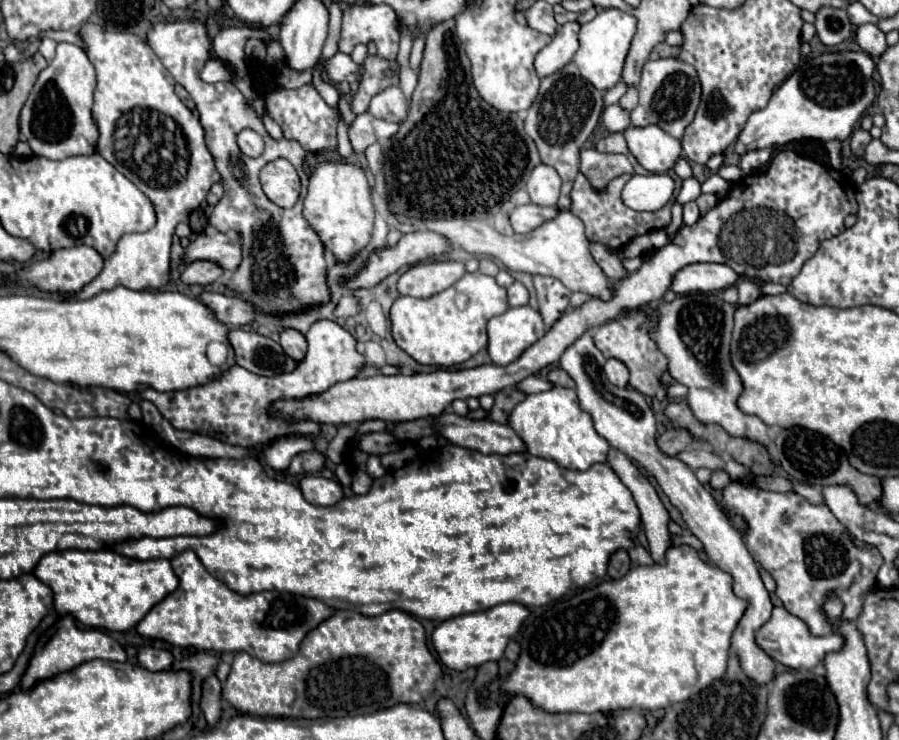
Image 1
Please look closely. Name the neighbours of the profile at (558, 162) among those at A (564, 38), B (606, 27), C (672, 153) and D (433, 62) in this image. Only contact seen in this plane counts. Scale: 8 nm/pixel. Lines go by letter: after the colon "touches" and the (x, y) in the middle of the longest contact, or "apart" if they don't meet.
A: touches (556, 71)
B: touches (586, 79)
C: apart
D: touches (531, 138)

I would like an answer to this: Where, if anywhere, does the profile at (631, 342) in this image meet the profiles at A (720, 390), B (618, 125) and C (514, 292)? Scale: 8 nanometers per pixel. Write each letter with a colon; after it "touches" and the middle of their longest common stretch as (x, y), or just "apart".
A: touches (652, 336)
B: apart
C: apart

